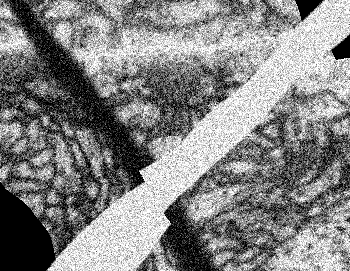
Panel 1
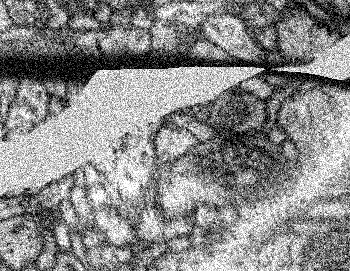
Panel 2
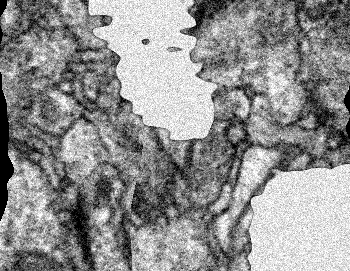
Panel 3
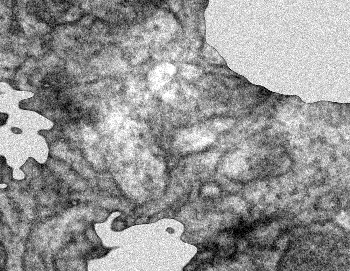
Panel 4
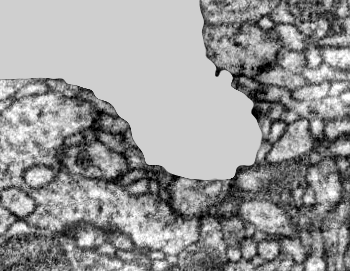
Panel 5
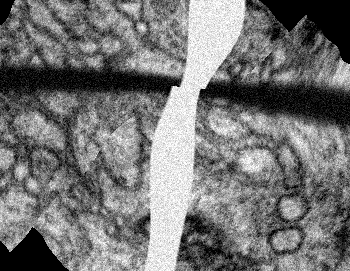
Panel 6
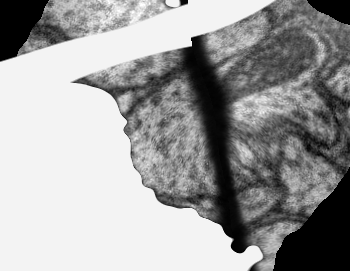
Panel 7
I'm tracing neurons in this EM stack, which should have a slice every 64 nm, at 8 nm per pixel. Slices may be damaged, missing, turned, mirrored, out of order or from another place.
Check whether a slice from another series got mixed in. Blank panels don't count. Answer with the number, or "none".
7

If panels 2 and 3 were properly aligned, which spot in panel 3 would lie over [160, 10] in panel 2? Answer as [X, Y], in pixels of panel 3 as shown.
[311, 130]

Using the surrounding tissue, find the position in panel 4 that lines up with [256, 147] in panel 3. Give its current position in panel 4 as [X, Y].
[203, 51]

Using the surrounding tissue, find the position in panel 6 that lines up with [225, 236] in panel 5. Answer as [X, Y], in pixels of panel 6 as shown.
[47, 172]

